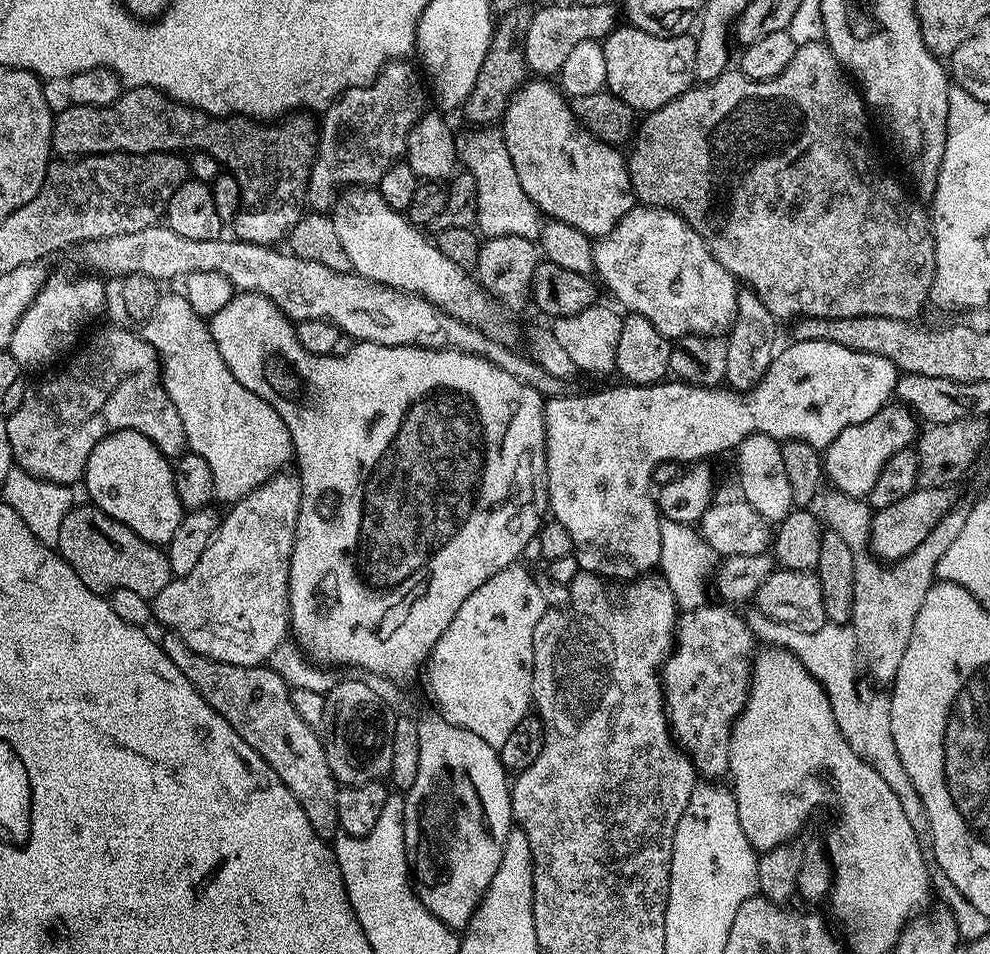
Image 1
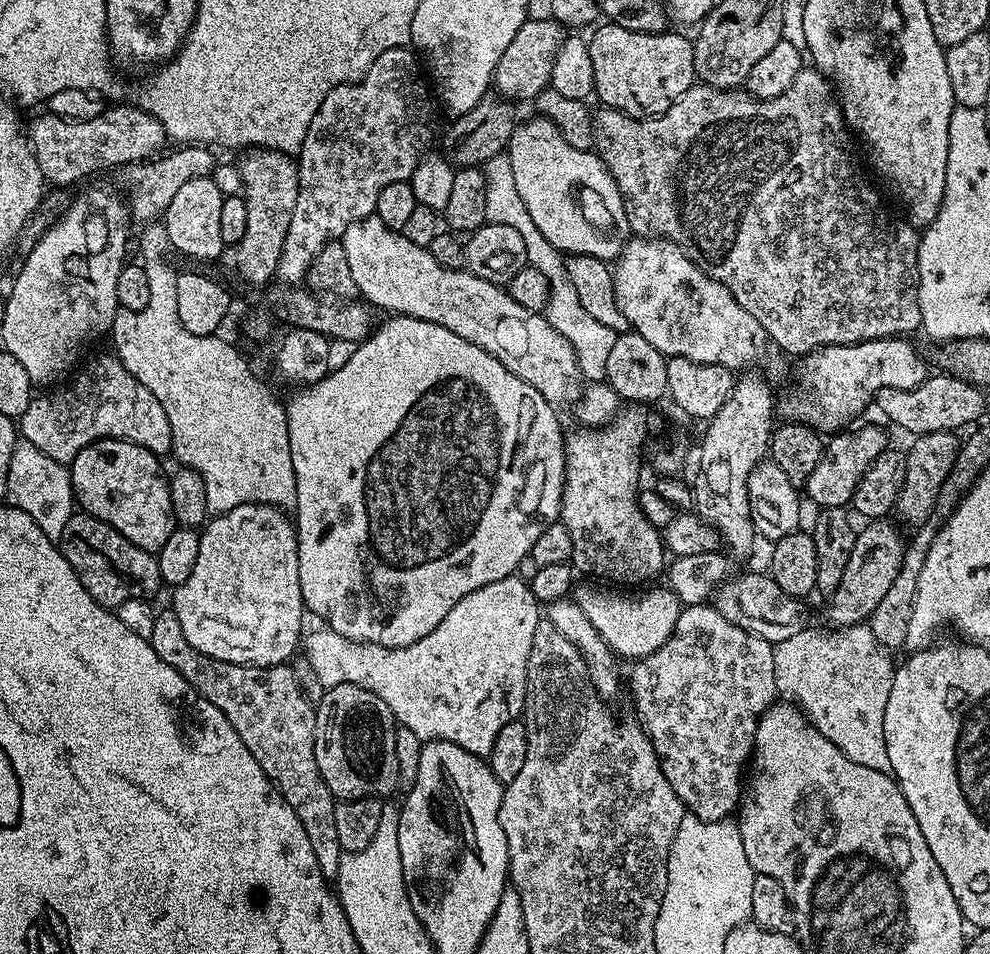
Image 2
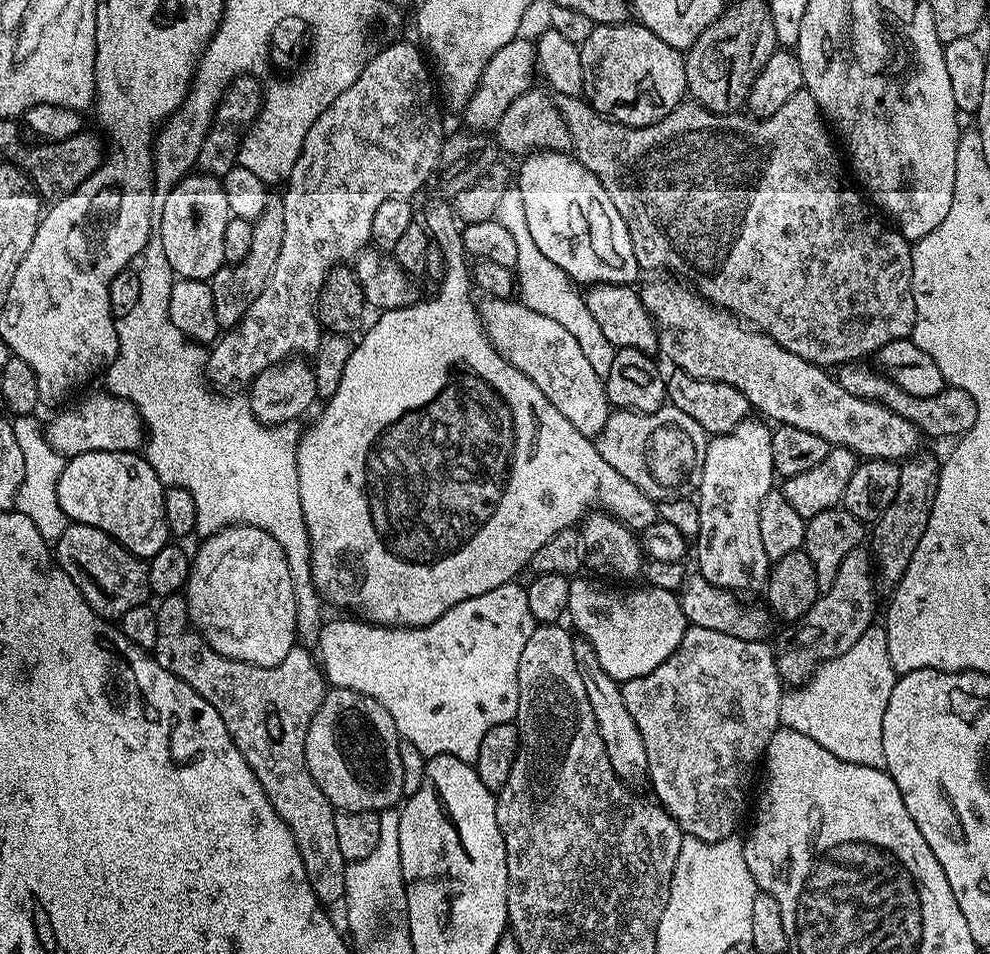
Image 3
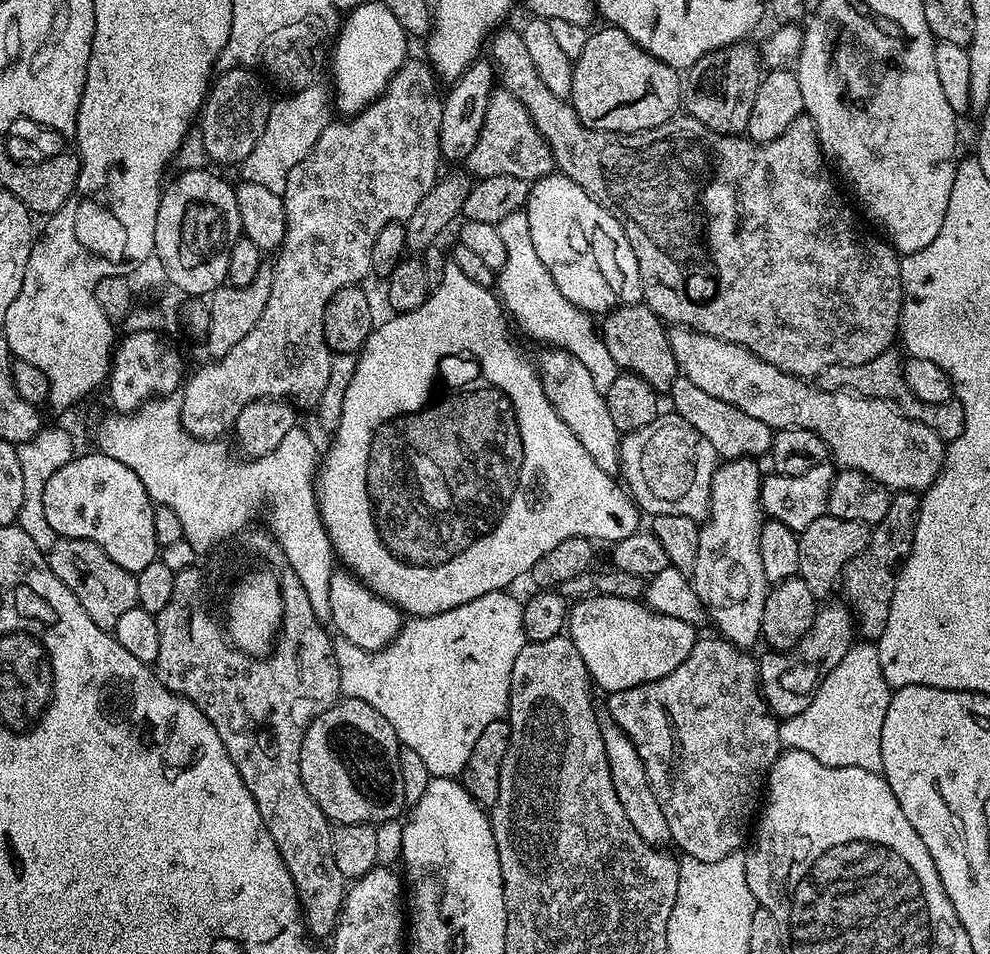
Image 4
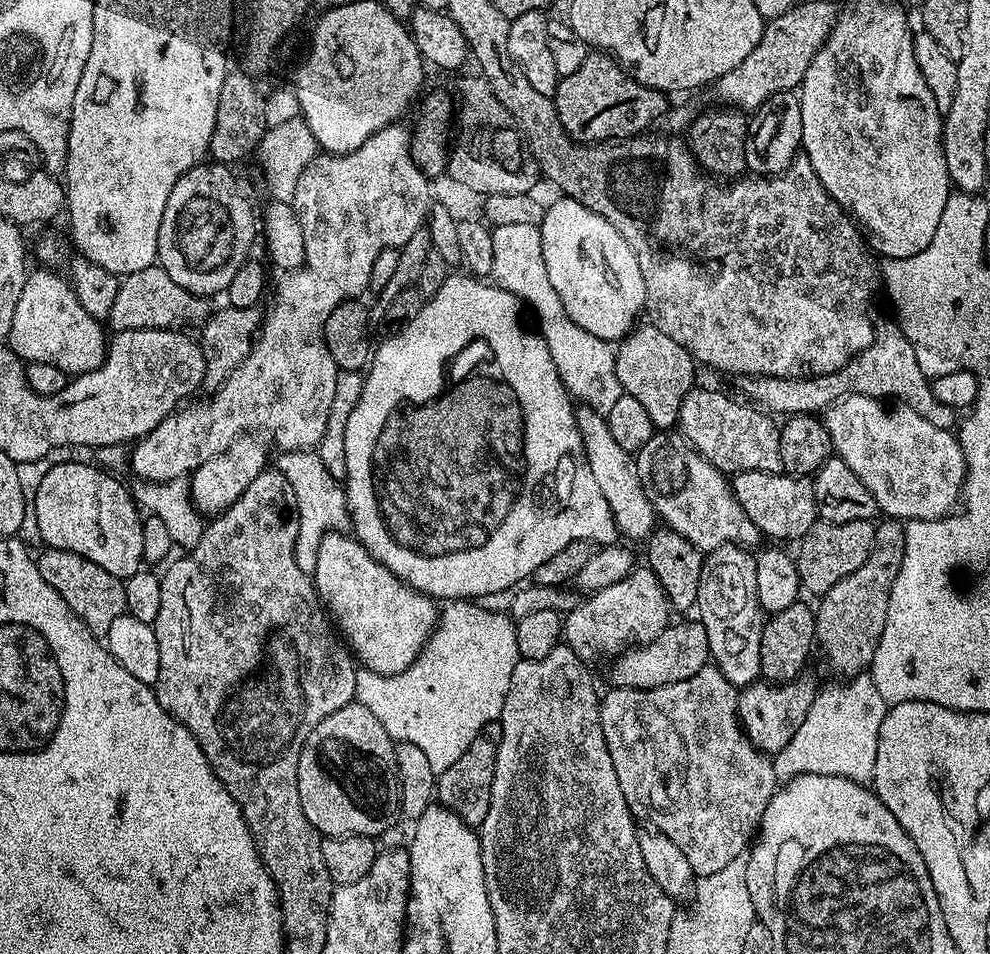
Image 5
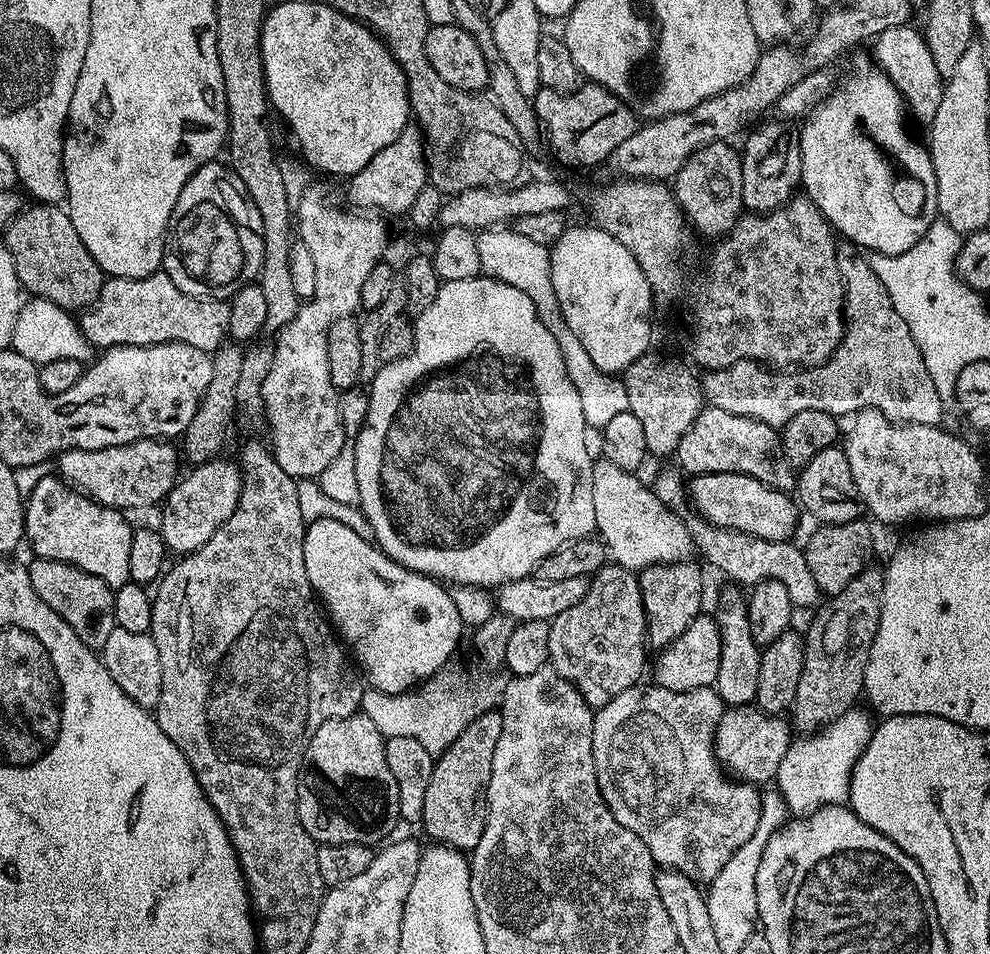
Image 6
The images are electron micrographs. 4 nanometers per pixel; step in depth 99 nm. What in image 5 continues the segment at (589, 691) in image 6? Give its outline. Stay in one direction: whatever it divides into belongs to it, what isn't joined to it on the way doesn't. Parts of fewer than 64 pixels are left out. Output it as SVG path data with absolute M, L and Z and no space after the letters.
M647 566L633 567L632 573L614 586L591 593L580 605L563 617L563 643L585 662L600 660L603 656L615 658L629 646L648 644L670 623L668 596L662 590L658 578Z

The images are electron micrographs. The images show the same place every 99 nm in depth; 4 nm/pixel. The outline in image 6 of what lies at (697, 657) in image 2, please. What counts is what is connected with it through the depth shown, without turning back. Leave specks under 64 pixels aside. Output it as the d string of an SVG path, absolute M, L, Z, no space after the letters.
M637 686L622 690L622 694L618 694L618 698L610 698L610 702L606 702L606 706L595 709L592 718L592 741L594 742L594 770L598 774L600 793L610 814L614 814L614 818L618 818L618 822L622 822L622 826L626 826L626 830L634 830L634 834L638 834L638 838L642 838L642 842L646 842L653 861L661 869L681 872L697 882L711 882L722 870L722 866L726 866L726 862L730 862L730 858L734 858L736 851L742 846L746 846L746 842L750 842L750 838L754 836L754 830L758 828L760 821L761 789L757 785L729 778L722 771L722 765L716 758L716 731L726 706L717 694L715 687L686 690L685 692L666 690L659 686L644 687Z

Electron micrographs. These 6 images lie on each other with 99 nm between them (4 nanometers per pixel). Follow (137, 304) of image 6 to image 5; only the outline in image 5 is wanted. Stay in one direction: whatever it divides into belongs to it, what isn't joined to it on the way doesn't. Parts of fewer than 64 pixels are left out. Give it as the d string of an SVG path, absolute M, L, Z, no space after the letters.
M159 266L146 270L129 272L121 279L118 298L114 298L114 310L110 310L106 321L113 333L125 330L154 330L155 328L183 329L183 324L203 325L210 315L209 301L194 295L190 290L182 290L170 274Z

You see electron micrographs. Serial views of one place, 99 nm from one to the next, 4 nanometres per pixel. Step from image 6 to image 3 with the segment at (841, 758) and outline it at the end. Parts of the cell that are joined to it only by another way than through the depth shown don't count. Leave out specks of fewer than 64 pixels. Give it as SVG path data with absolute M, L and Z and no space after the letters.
M882 626L867 628L846 654L827 660L804 684L785 691L780 707L781 725L814 738L834 758L884 768L882 714L886 714L886 702L890 702L890 690L894 690L897 679L886 647L886 630Z

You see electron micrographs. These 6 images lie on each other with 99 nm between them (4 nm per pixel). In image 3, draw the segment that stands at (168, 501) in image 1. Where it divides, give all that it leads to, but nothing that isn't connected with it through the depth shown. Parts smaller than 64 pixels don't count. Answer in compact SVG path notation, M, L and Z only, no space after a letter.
M83 452L71 457L64 465L62 478L58 478L58 506L62 506L71 523L94 526L110 534L127 552L147 562L170 542L164 505L165 487L147 458L136 452Z

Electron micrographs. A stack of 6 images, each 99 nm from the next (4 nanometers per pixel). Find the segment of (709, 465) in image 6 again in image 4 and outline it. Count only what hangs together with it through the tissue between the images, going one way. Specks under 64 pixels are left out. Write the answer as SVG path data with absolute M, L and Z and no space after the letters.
M677 378L672 383L670 397L671 407L677 416L686 418L710 446L714 446L717 457L724 460L739 460L741 458L760 458L772 446L773 429L766 426L766 422L758 422L758 418L750 418L750 414L742 414L738 406L730 406L730 402L722 402L722 398L714 398L714 394L706 394L706 390L698 390L694 382Z

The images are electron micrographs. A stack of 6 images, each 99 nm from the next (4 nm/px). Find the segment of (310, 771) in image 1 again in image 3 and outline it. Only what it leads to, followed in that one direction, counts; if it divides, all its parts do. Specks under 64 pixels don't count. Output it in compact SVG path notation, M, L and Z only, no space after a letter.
M183 595L165 596L155 605L155 609L158 618L158 642L154 649L156 661L170 670L170 674L182 678L182 682L202 694L202 698L206 698L206 702L218 710L222 722L226 722L226 730L230 730L230 738L234 738L234 746L242 750L242 758L246 758L250 770L254 770L262 790L266 790L266 798L270 798L274 810L282 822L286 822L290 834L294 834L294 842L302 854L302 866L306 866L306 878L314 894L325 906L339 905L344 898L348 864L342 858L342 849L338 847L337 809L332 807L326 794L318 790L306 766L304 749L308 727L318 706L322 706L326 691L326 677L317 657L309 649L297 646L273 668L259 668L244 660L231 660L215 652L196 631L192 617L188 615L188 601Z

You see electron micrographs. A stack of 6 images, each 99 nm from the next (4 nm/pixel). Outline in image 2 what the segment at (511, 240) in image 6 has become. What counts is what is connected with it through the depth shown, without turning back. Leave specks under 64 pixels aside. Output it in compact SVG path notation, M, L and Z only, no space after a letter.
M501 154L490 158L482 165L482 171L486 178L487 223L514 226L514 230L518 230L518 234L522 234L522 242L526 242L528 264L533 268L537 268L544 275L550 289L546 297L544 317L548 319L550 326L554 326L554 330L558 330L558 334L562 334L564 338L571 342L572 348L576 352L576 361L580 366L581 377L588 382L603 381L606 377L606 358L610 358L610 346L614 346L617 333L612 332L610 326L602 326L602 322L598 322L593 316L586 314L586 310L582 310L582 302L578 302L578 290L574 290L574 282L570 282L568 271L564 265L565 253L559 252L554 245L546 242L546 238L542 238L542 230L538 230L538 226L534 226L534 218L530 218L530 210L526 210L526 202L522 202L522 197L518 195L518 186L514 186L514 166L510 166L508 155Z

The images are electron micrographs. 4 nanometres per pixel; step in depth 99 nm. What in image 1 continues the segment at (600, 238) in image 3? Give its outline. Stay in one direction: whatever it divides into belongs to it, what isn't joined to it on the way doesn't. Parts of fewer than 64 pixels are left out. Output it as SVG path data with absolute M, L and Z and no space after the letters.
M532 78L521 84L504 111L502 131L506 150L510 150L510 162L514 162L518 182L522 182L522 190L530 194L545 217L566 222L574 226L574 230L582 230L589 238L596 238L614 230L616 223L634 206L625 153L585 132L572 112L571 103L555 83L544 78Z

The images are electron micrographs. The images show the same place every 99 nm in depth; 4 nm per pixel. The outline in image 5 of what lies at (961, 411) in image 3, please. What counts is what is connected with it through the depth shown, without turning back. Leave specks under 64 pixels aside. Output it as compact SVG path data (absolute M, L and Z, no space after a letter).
M888 318L888 320L882 322L879 321L876 324L876 337L870 342L870 346L866 346L849 364L842 366L838 371L831 372L825 376L810 376L799 380L779 380L773 376L754 376L743 381L745 383L744 392L749 396L745 397L753 405L759 406L769 414L781 412L781 417L784 418L801 414L823 413L825 408L830 407L833 402L842 396L855 394L857 396L873 396L879 400L891 398L893 401L910 406L910 410L922 414L922 418L926 418L926 422L931 422L933 426L951 429L957 423L957 413L950 406L946 406L946 402L938 402L938 398L934 398L934 390L929 377L927 375L924 377L925 365L914 354L914 346L910 346L908 340L898 338L900 335L900 326L895 319Z

